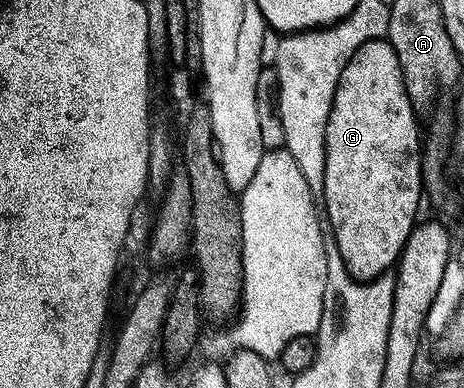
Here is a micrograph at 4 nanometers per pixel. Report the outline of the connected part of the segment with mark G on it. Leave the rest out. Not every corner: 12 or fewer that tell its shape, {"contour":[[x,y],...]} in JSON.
{"contour":[[392,44],[356,48],[324,127],[324,218],[360,282],[424,202]]}

